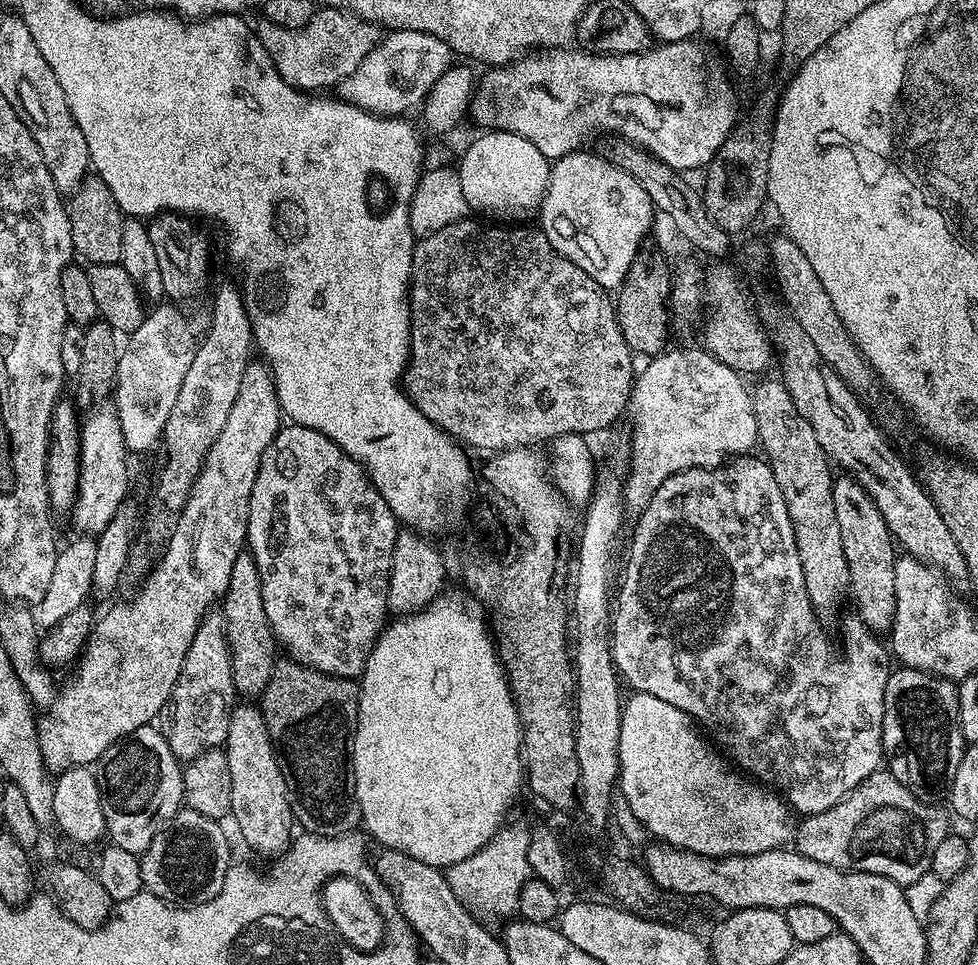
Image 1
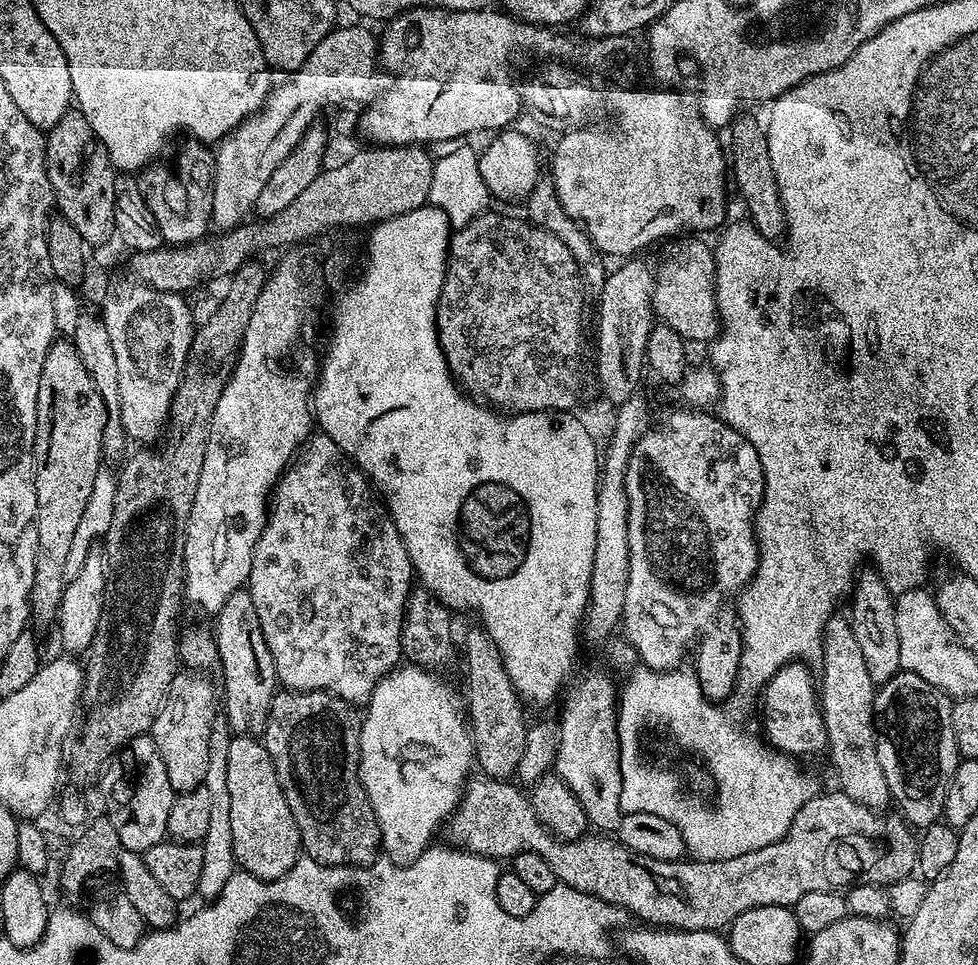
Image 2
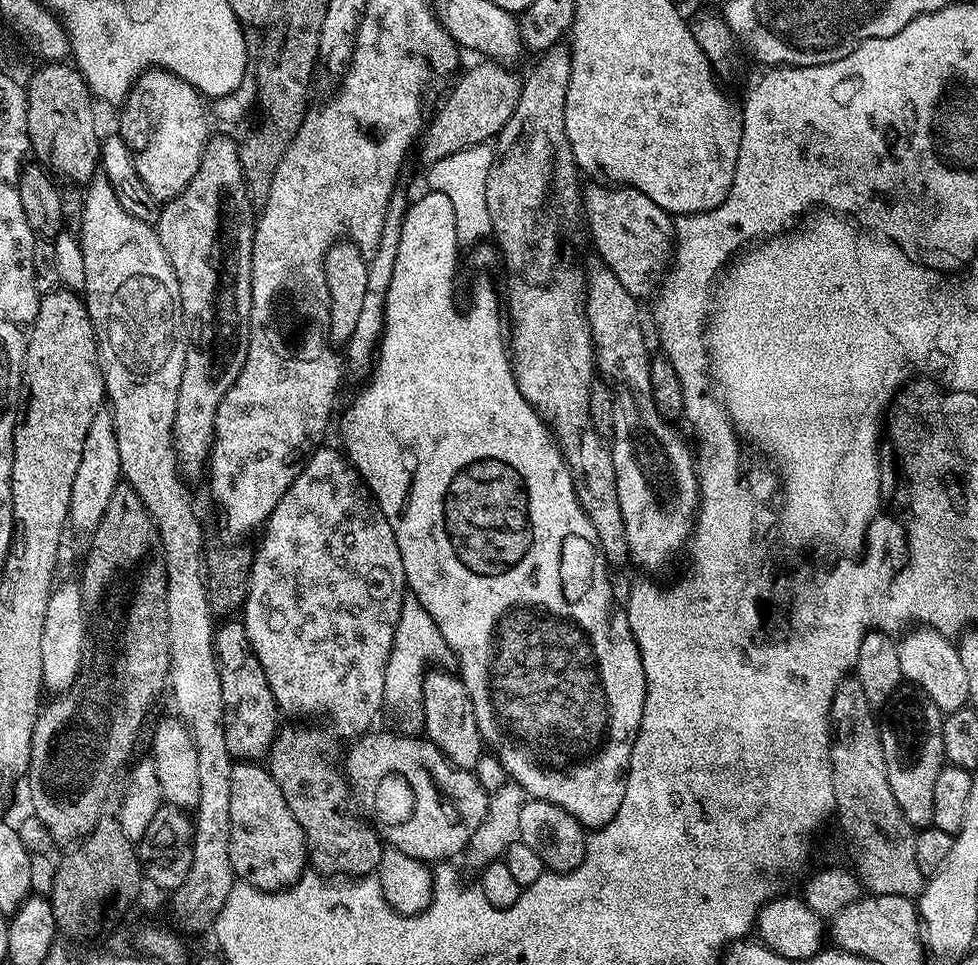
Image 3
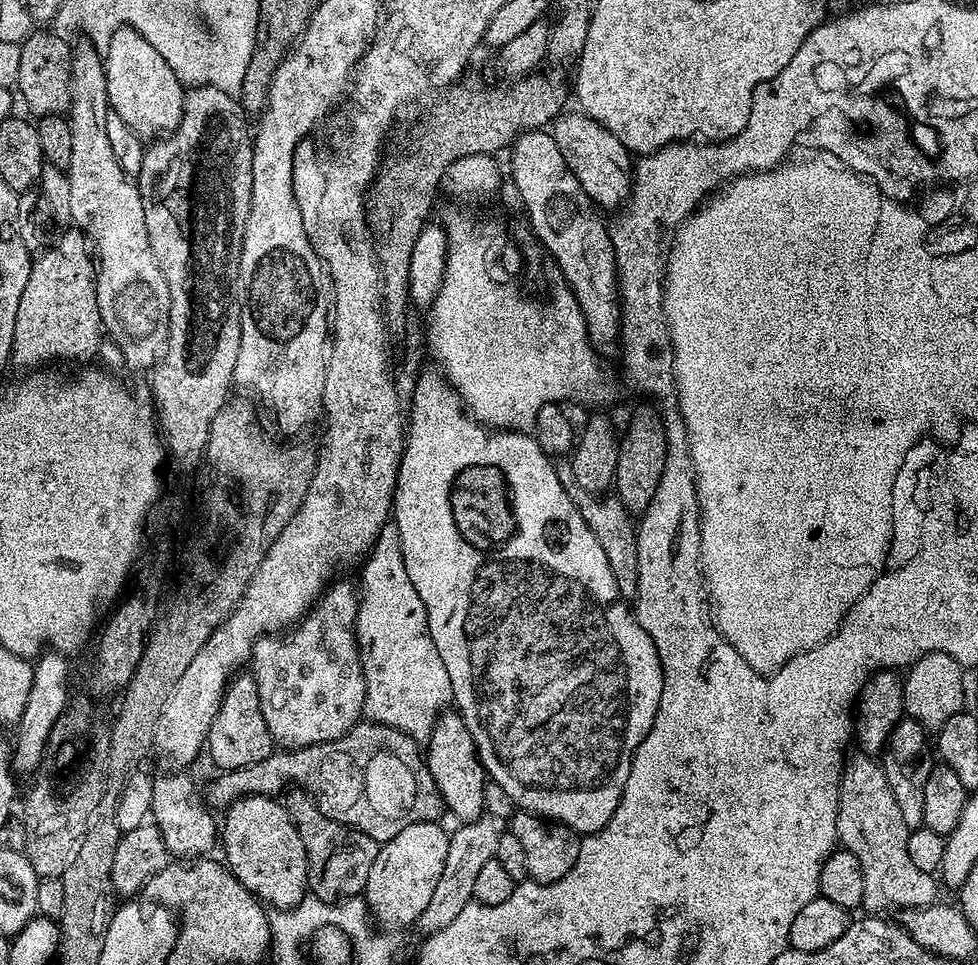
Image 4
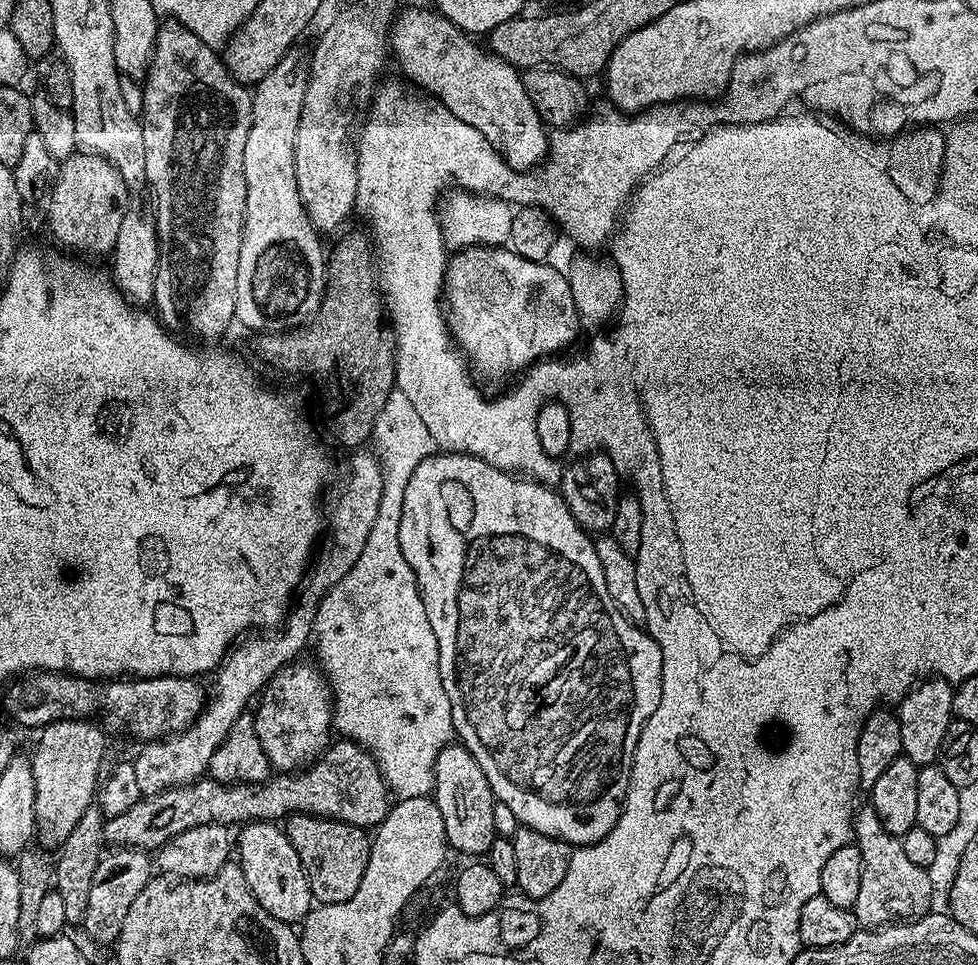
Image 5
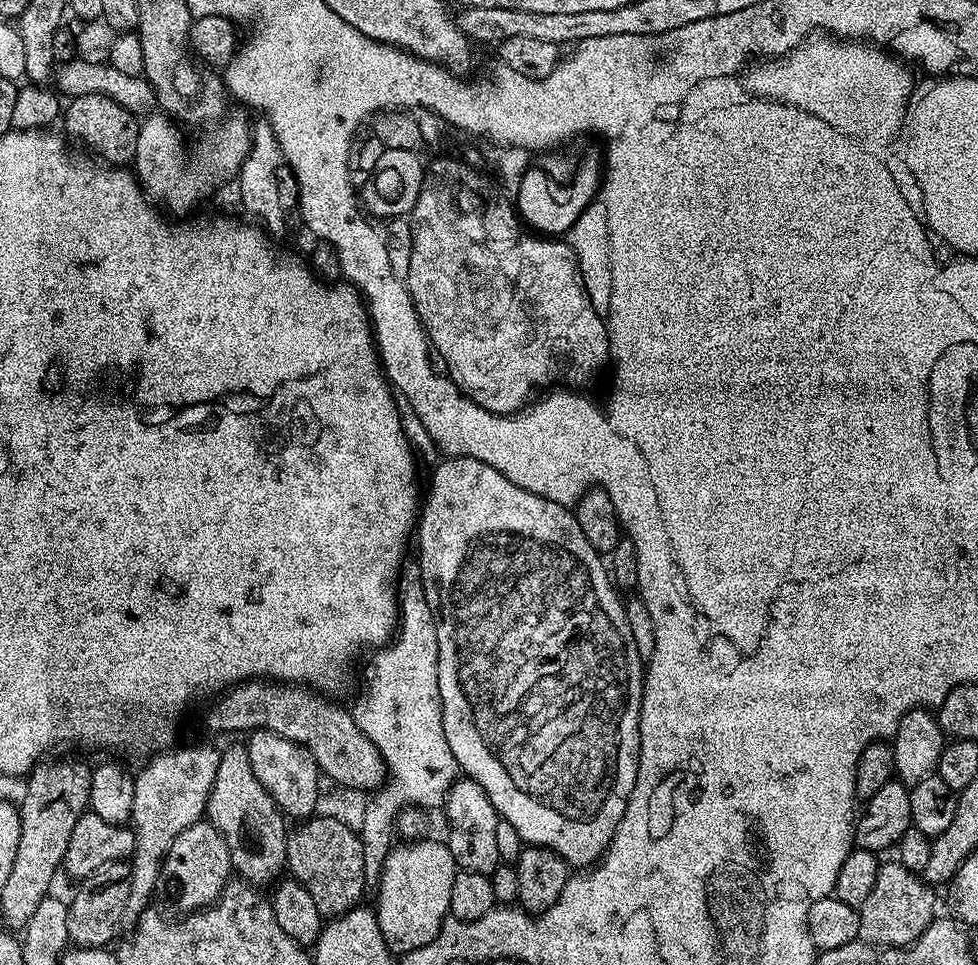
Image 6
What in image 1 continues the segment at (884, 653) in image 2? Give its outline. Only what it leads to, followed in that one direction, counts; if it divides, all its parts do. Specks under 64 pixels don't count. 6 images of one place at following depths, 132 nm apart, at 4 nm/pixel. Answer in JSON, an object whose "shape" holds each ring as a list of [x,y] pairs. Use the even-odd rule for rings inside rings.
{"shape":[[[840,474],[833,479],[834,514],[838,518],[838,530],[842,533],[842,554],[846,554],[846,566],[850,570],[850,600],[856,603],[855,611],[863,624],[877,634],[892,631],[896,613],[894,594],[894,566],[898,548],[886,526],[886,518],[874,504],[874,498],[853,479]]]}

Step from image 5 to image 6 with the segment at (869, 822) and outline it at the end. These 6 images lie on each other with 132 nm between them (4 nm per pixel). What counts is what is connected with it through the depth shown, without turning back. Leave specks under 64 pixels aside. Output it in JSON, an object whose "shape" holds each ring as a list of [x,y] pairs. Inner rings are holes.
{"shape":[[[898,862],[891,863],[881,863],[874,890],[870,890],[866,902],[862,902],[858,910],[859,939],[865,944],[875,944],[877,948],[907,948],[932,924],[937,915],[936,896],[917,873],[906,870],[906,866]]]}

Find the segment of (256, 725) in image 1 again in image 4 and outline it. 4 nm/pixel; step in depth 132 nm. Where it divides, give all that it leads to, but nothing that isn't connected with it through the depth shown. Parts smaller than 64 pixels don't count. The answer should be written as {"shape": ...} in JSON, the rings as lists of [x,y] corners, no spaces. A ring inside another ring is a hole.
{"shape":[[[244,796],[230,805],[223,816],[222,860],[232,876],[269,909],[283,910],[301,904],[309,895],[306,846],[302,846],[302,838],[298,838],[298,830],[283,803],[270,796]]]}

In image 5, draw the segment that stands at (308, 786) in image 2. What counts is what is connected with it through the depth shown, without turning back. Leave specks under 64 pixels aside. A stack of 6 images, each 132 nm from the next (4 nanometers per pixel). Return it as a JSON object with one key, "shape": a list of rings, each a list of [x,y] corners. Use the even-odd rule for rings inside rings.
{"shape":[[[297,814],[287,817],[286,831],[294,850],[298,850],[313,901],[337,904],[354,898],[354,890],[358,890],[362,874],[366,874],[366,862],[370,858],[372,841],[365,829],[341,820],[327,820],[324,816]]]}

